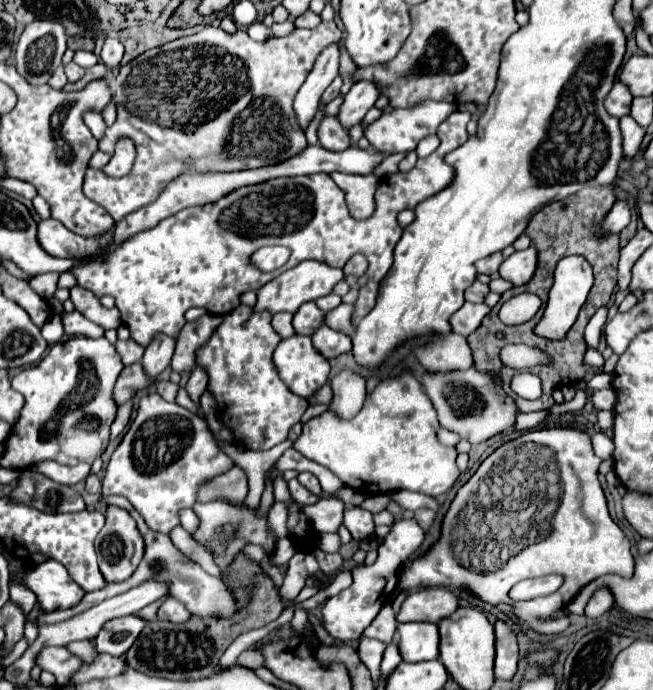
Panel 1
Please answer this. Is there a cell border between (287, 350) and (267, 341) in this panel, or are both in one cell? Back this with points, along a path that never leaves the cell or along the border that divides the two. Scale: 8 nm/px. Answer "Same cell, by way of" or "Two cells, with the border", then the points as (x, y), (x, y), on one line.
Two cells, with the border (282, 339), (281, 343), (275, 348), (272, 357), (275, 370), (282, 383), (285, 384), (286, 389), (292, 392), (292, 395), (305, 400), (311, 400)

